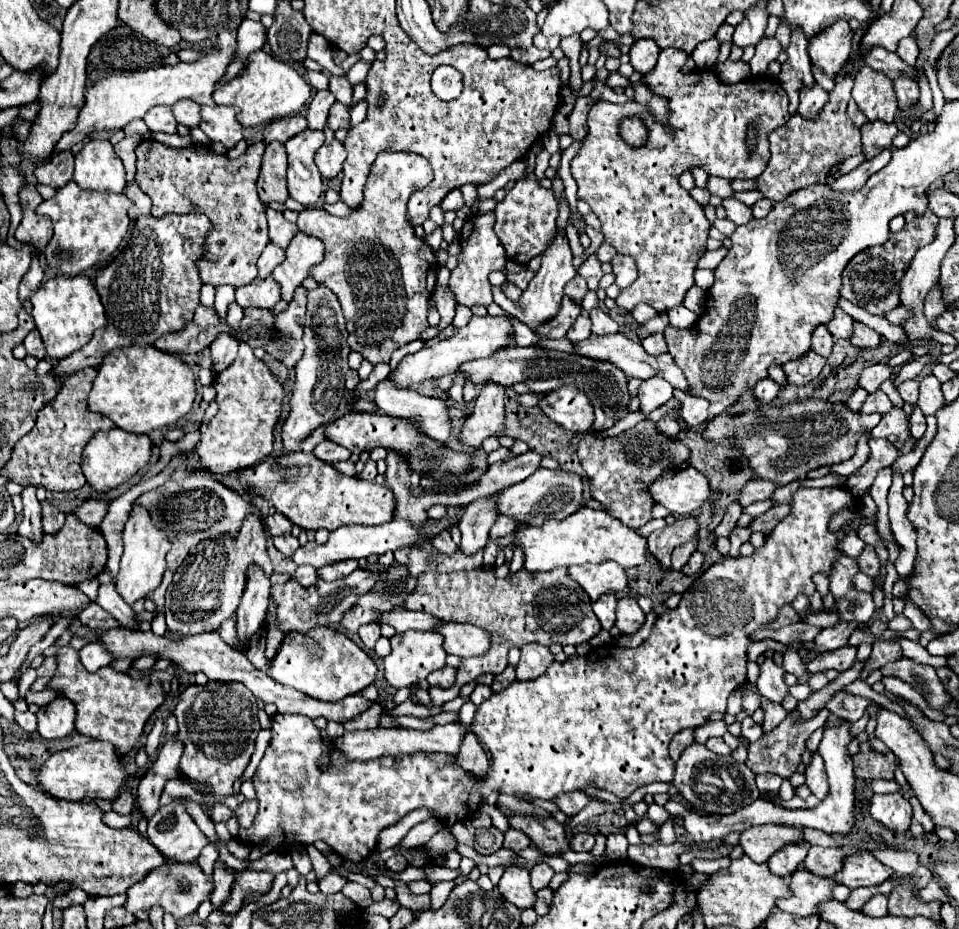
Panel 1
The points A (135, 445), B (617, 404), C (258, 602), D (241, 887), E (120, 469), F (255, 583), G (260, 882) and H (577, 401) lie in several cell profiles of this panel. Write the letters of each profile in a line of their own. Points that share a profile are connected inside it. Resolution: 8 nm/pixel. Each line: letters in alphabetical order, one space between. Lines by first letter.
A E
B
C F
D G
H

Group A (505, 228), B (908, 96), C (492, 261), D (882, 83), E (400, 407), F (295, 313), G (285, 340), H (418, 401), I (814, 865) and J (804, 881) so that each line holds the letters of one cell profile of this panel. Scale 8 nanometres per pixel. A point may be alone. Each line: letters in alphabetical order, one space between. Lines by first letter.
A
B
C
D
E H
F G
I
J

